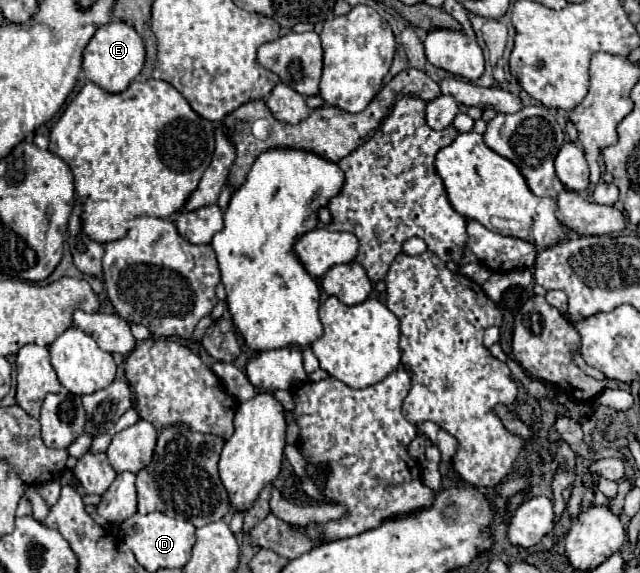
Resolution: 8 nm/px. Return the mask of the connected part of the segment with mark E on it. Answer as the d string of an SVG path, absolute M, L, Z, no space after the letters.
M112 21L102 25L84 49L82 69L86 71L86 77L110 93L124 91L130 85L130 81L142 71L142 65L144 65L144 43L140 35L134 31L134 27L130 27L124 21Z

